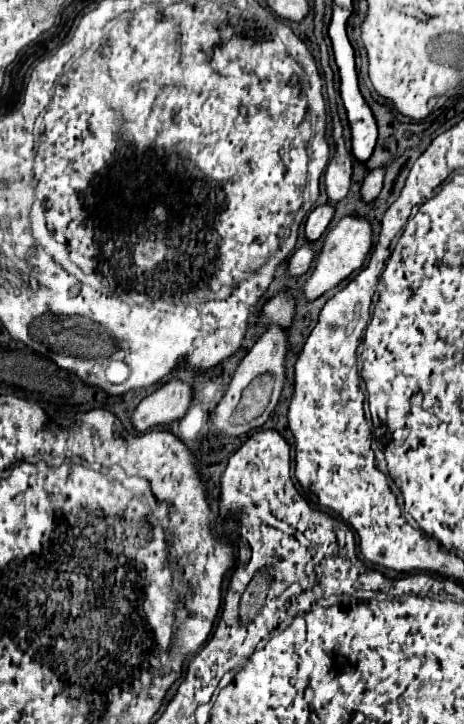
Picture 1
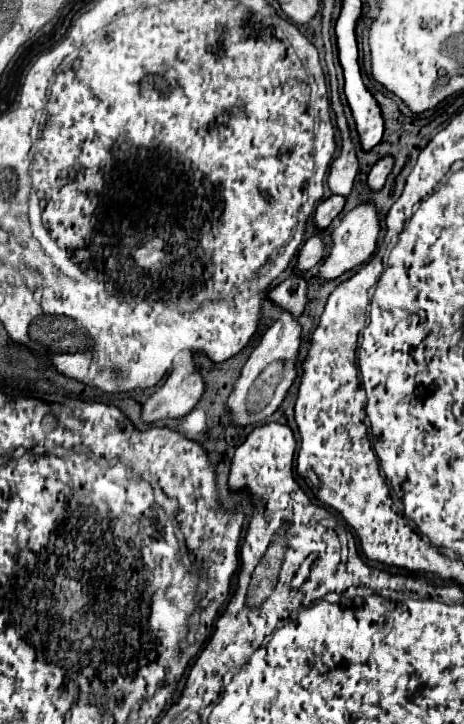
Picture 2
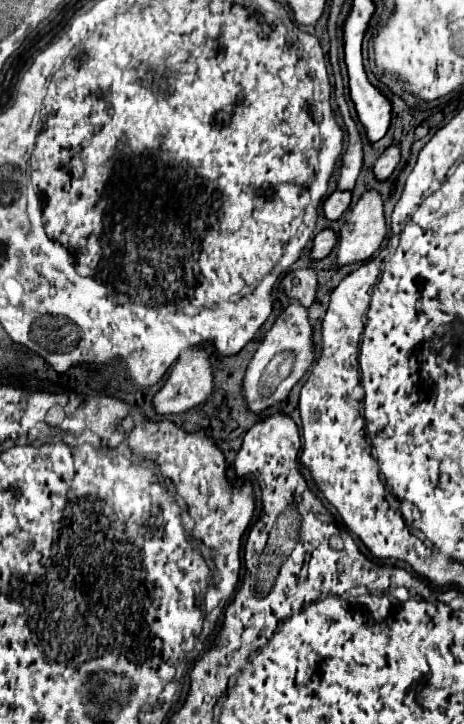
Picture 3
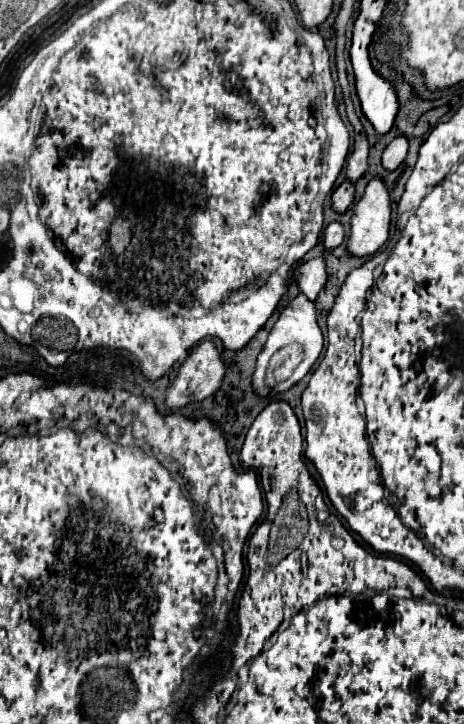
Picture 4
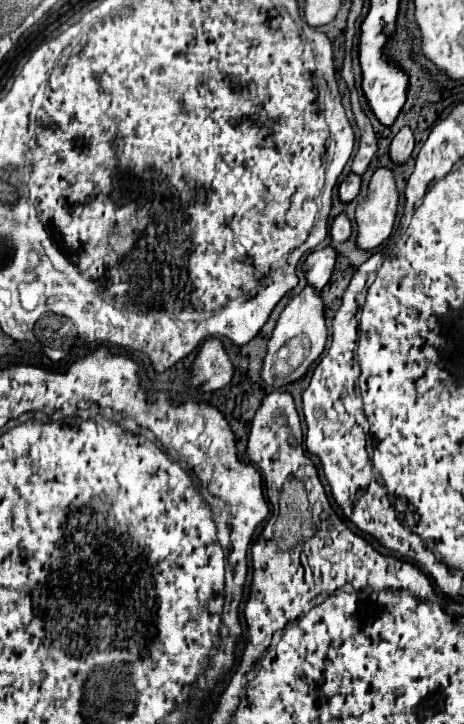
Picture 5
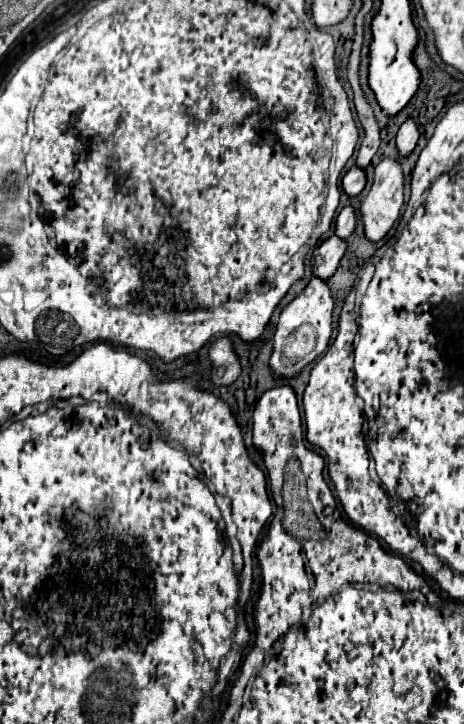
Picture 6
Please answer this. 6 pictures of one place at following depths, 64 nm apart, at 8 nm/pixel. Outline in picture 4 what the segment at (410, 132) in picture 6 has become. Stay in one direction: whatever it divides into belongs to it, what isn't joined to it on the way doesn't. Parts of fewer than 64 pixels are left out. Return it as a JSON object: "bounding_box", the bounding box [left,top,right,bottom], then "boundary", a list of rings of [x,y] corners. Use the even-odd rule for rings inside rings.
{"bounding_box":[382,136,408,172],"boundary":[[[404,136],[394,138],[386,146],[386,150],[382,152],[382,168],[388,170],[388,172],[396,170],[402,164],[402,160],[406,158],[406,152],[408,152],[408,140]]]}

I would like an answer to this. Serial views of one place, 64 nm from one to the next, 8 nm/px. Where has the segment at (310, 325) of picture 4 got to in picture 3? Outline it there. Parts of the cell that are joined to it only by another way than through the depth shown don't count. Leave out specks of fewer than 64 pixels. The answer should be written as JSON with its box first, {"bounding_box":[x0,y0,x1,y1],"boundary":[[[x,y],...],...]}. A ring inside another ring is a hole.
{"bounding_box":[242,304,316,416],"boundary":[[[290,304],[290,306],[278,316],[278,320],[274,322],[274,326],[266,332],[262,344],[258,346],[256,354],[252,356],[252,360],[250,360],[250,364],[248,364],[248,368],[246,368],[246,376],[244,376],[244,382],[242,382],[242,396],[244,396],[244,400],[246,400],[246,408],[248,408],[252,414],[260,416],[260,414],[266,412],[268,408],[272,408],[272,406],[276,406],[278,402],[282,402],[282,400],[288,396],[288,392],[292,390],[292,386],[304,376],[304,372],[310,368],[310,364],[312,364],[314,360],[316,360],[316,350],[314,350],[314,346],[312,346],[312,326],[310,326],[310,322],[308,322],[308,310],[300,308],[300,304]],[[284,350],[290,350],[290,352],[294,354],[292,372],[290,372],[290,376],[276,388],[276,392],[274,392],[270,398],[262,398],[260,392],[258,392],[258,380],[260,380],[260,376],[262,376],[262,370],[266,368],[266,364],[268,364],[276,354],[280,354],[280,352],[284,352]]]}

